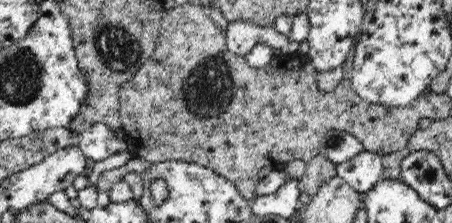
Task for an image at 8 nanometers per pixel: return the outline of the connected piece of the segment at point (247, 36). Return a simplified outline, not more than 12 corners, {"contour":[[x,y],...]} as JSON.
{"contour":[[230,21],[228,49],[245,56],[258,43],[294,53],[299,44],[273,27]]}

